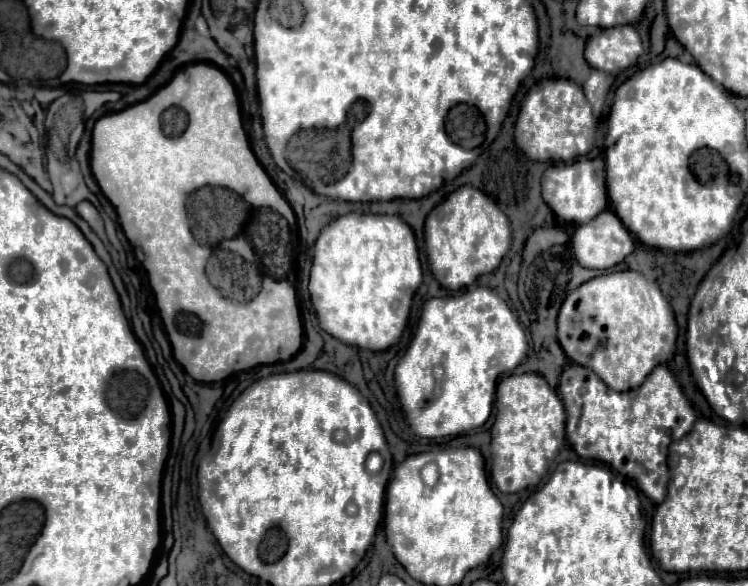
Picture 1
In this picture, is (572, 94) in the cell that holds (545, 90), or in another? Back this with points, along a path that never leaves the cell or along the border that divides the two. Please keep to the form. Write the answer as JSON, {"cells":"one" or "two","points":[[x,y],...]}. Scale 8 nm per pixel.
{"cells":"one","points":[[568,89]]}

